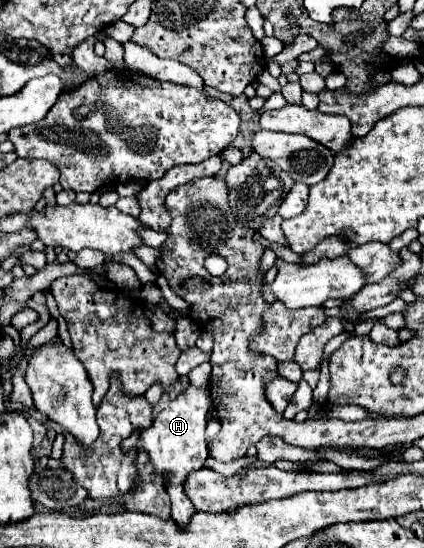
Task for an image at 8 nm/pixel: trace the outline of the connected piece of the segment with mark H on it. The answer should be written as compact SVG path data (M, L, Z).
M188 385L188 389L184 389L178 397L174 397L170 401L170 405L160 411L152 425L142 429L138 435L138 447L146 449L150 455L152 465L156 467L156 471L166 475L168 481L168 495L172 499L172 519L176 519L176 523L180 527L188 525L192 515L196 513L192 501L186 497L184 493L184 479L188 477L190 471L202 469L204 461L208 459L208 447L206 447L206 411L210 409L212 399L210 399L210 389L208 387L194 387Z

